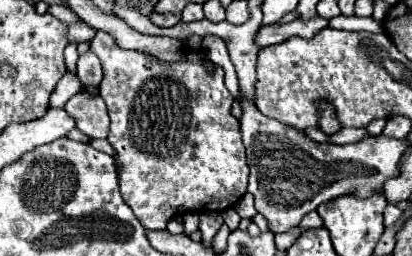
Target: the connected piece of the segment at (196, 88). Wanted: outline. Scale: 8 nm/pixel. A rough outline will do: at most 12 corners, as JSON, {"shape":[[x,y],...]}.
{"shape":[[97,33],[125,203],[225,211],[249,167],[223,69]]}

